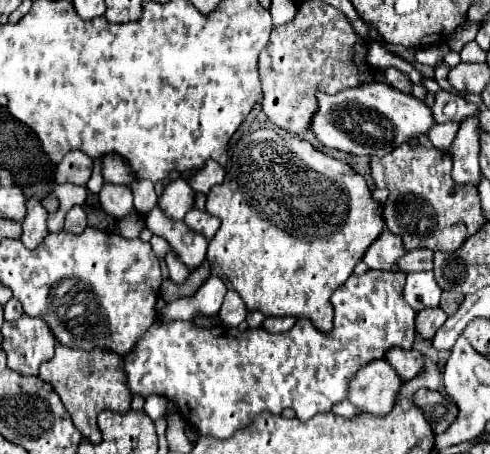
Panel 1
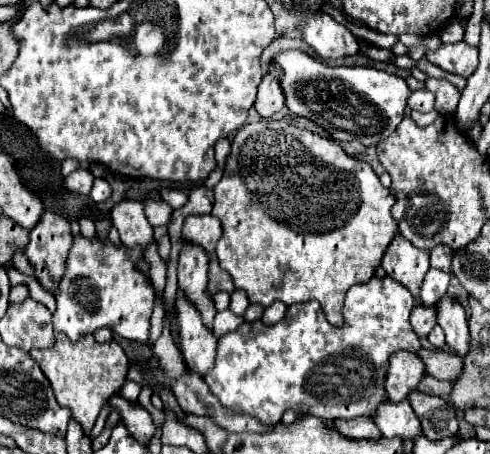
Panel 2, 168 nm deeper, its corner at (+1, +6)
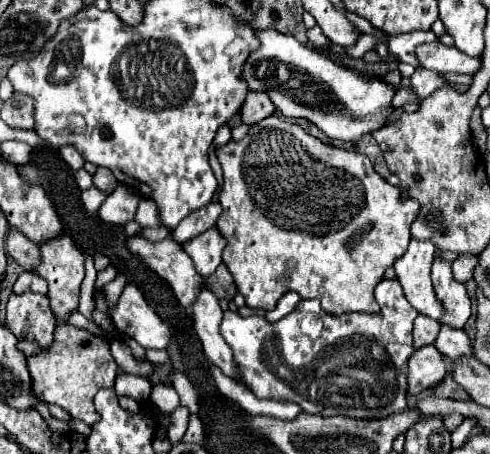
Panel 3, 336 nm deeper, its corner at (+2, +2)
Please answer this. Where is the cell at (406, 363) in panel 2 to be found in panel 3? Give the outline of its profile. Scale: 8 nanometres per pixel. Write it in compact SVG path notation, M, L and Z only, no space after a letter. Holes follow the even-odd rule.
M425 345L411 355L409 361L409 395L435 387L447 375L443 353L435 345Z

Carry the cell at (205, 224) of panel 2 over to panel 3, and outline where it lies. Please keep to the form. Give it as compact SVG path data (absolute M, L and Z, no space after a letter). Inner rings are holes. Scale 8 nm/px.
M213 227L207 233L201 233L199 237L187 241L183 249L193 259L195 269L203 277L209 277L221 265L221 251L223 251L223 247L225 247L225 237L219 235L217 229Z

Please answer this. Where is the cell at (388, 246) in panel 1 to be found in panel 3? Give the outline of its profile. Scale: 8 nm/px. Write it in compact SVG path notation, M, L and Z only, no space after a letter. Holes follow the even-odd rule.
M413 239L407 253L399 261L395 261L395 271L407 301L421 315L439 321L443 317L443 303L437 299L431 283L433 253L435 245L431 241Z

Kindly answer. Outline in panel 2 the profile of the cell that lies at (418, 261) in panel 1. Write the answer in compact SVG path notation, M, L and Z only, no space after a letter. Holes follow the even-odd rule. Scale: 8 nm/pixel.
M436 245L434 249L430 249L430 267L442 269L446 273L450 273L450 257L452 257L452 249L448 245Z

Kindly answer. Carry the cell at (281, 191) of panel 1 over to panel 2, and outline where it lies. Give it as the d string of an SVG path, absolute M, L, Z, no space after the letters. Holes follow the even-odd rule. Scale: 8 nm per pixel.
M258 121L258 123L248 123L244 125L236 137L232 139L232 151L226 159L226 169L224 175L220 179L220 183L214 187L214 209L212 215L218 217L222 221L222 229L224 235L216 245L216 257L220 261L220 267L224 271L230 273L234 287L236 289L244 289L248 293L250 303L258 303L262 307L270 307L274 301L282 301L286 305L294 305L294 303L304 303L304 301L318 301L328 323L334 327L342 325L342 303L344 303L344 295L352 285L364 283L374 275L374 269L380 265L380 257L384 253L384 249L388 247L388 241L392 241L392 237L396 235L396 221L390 215L390 207L396 203L394 195L390 193L390 189L382 187L380 179L376 177L376 173L370 169L370 165L366 161L358 161L350 155L346 155L346 151L336 145L332 139L320 137L316 133L310 133L306 129L298 129L288 121Z

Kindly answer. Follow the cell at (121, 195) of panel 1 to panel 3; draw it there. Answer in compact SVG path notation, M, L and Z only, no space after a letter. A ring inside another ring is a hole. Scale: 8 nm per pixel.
M131 237L127 245L151 271L171 285L181 307L193 305L203 289L203 277L195 271L195 265L183 247L179 247L171 237L159 243L149 243L143 237Z

